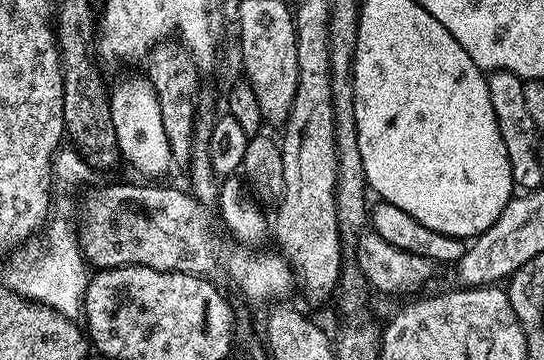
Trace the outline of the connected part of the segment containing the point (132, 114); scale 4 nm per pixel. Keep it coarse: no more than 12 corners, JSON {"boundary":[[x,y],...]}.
{"boundary":[[154,83],[111,88],[123,162],[146,177],[172,167]]}

